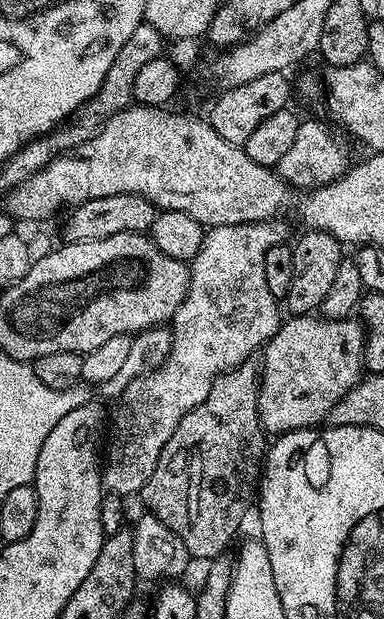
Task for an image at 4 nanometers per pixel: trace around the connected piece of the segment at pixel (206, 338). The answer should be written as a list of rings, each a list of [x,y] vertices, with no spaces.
[[[278,221],[220,225],[209,228],[203,234],[202,248],[188,264],[188,293],[172,320],[174,340],[168,357],[161,367],[136,377],[136,381],[132,381],[132,385],[124,389],[114,415],[112,411],[114,432],[110,435],[110,444],[107,447],[105,444],[102,463],[102,485],[107,492],[123,497],[141,493],[148,477],[152,477],[156,469],[156,461],[160,461],[164,445],[168,445],[172,433],[176,433],[186,414],[196,409],[196,405],[200,405],[204,397],[208,397],[212,380],[247,362],[253,356],[250,355],[253,351],[261,352],[266,342],[278,332],[280,303],[272,293],[268,293],[268,280],[264,278],[264,253],[268,253],[272,245],[283,242],[283,239],[282,227]]]

